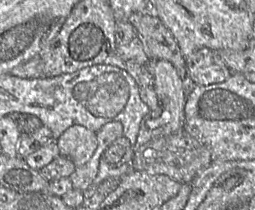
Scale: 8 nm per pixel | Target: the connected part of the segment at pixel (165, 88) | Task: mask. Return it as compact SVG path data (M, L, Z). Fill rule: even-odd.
M150 60L146 66L153 76L152 86L158 96L159 107L150 111L142 119L137 140L133 145L134 150L153 138L176 133L183 128L185 121L186 92L184 78L181 77L172 63L166 60ZM164 111L171 114L171 119L163 125L151 128L148 121L158 118Z

